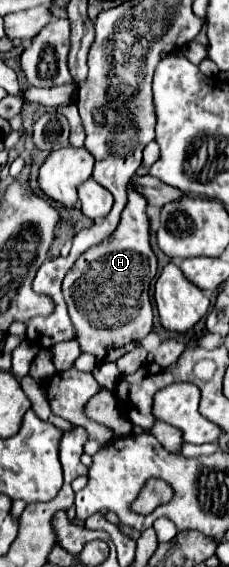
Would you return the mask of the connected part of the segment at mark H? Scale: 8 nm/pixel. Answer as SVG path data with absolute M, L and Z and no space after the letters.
M129 186L129 202L121 212L121 222L117 232L109 242L101 242L101 246L93 246L77 258L73 268L67 272L63 280L63 296L69 306L69 318L75 328L75 340L83 352L91 352L93 356L101 354L103 350L129 350L141 346L141 340L153 328L153 310L149 302L149 284L157 274L157 258L149 244L149 218L145 214L147 200Z

